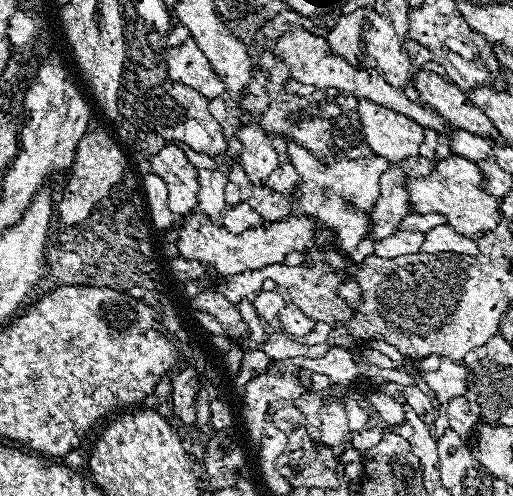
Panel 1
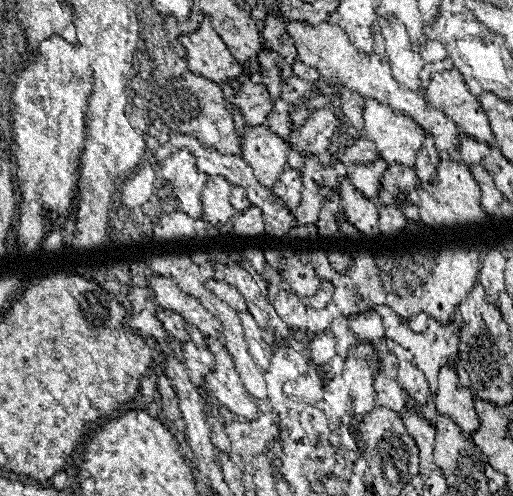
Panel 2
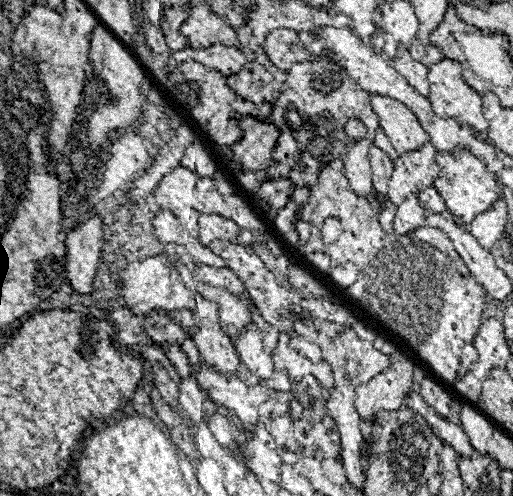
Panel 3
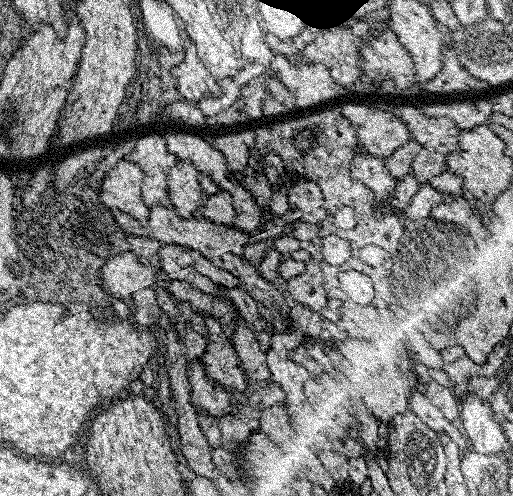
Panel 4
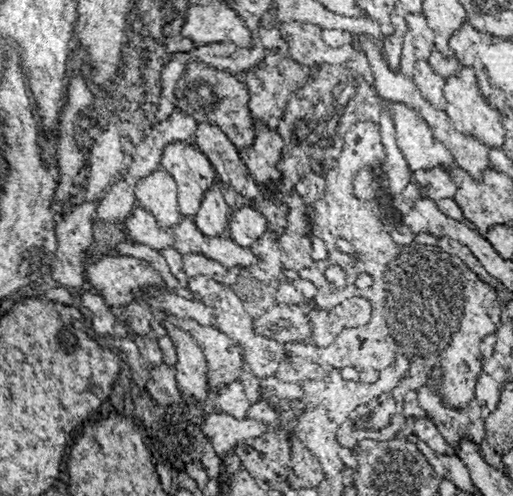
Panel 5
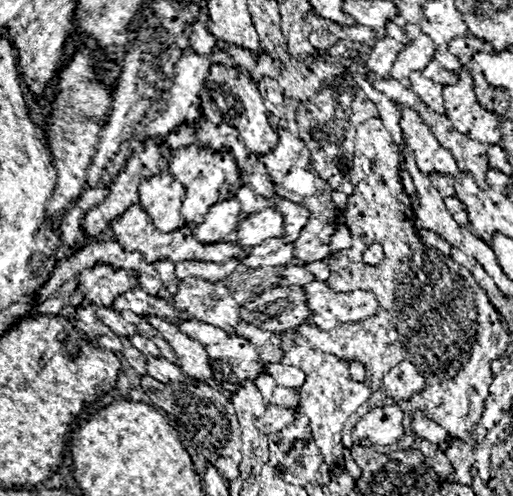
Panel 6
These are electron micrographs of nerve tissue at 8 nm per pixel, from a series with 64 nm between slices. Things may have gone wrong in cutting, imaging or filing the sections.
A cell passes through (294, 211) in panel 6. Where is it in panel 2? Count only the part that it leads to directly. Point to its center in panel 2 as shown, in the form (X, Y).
(289, 186)

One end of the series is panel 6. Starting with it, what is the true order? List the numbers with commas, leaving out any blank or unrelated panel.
6, 5, 3, 4, 2, 1

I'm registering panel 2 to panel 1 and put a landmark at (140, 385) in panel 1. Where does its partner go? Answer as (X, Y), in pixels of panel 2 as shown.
(128, 390)

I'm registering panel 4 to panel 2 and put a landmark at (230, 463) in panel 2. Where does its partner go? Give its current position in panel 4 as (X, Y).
(219, 445)

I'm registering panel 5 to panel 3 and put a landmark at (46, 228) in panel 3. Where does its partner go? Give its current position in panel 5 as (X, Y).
(38, 223)

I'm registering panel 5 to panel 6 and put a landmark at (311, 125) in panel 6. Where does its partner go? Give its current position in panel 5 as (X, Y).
(298, 123)

